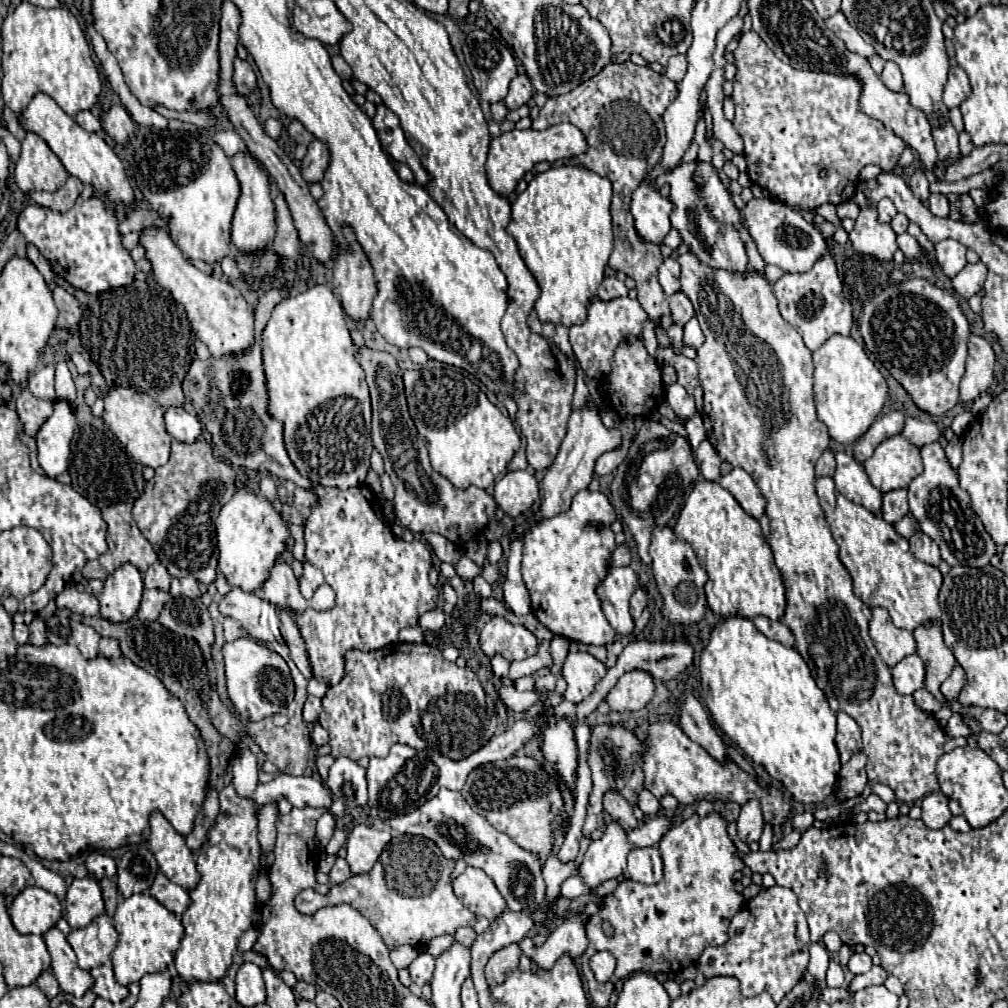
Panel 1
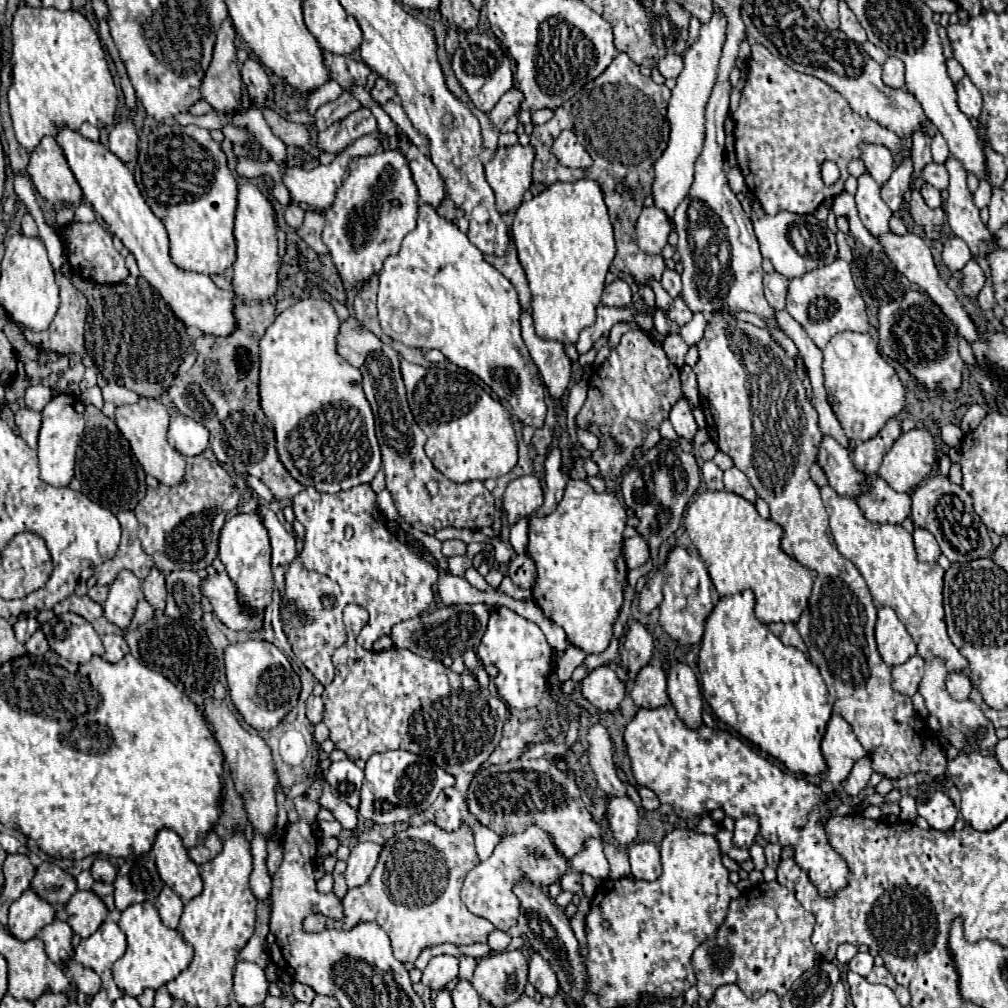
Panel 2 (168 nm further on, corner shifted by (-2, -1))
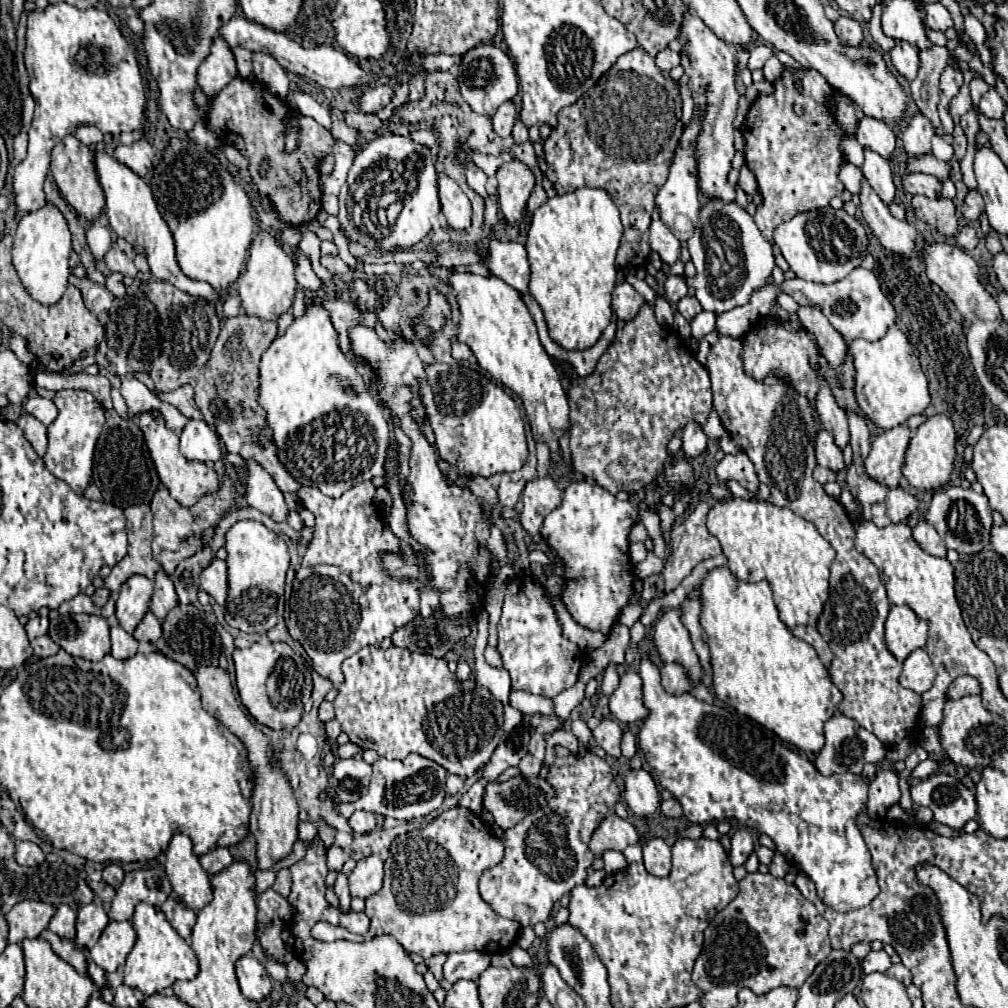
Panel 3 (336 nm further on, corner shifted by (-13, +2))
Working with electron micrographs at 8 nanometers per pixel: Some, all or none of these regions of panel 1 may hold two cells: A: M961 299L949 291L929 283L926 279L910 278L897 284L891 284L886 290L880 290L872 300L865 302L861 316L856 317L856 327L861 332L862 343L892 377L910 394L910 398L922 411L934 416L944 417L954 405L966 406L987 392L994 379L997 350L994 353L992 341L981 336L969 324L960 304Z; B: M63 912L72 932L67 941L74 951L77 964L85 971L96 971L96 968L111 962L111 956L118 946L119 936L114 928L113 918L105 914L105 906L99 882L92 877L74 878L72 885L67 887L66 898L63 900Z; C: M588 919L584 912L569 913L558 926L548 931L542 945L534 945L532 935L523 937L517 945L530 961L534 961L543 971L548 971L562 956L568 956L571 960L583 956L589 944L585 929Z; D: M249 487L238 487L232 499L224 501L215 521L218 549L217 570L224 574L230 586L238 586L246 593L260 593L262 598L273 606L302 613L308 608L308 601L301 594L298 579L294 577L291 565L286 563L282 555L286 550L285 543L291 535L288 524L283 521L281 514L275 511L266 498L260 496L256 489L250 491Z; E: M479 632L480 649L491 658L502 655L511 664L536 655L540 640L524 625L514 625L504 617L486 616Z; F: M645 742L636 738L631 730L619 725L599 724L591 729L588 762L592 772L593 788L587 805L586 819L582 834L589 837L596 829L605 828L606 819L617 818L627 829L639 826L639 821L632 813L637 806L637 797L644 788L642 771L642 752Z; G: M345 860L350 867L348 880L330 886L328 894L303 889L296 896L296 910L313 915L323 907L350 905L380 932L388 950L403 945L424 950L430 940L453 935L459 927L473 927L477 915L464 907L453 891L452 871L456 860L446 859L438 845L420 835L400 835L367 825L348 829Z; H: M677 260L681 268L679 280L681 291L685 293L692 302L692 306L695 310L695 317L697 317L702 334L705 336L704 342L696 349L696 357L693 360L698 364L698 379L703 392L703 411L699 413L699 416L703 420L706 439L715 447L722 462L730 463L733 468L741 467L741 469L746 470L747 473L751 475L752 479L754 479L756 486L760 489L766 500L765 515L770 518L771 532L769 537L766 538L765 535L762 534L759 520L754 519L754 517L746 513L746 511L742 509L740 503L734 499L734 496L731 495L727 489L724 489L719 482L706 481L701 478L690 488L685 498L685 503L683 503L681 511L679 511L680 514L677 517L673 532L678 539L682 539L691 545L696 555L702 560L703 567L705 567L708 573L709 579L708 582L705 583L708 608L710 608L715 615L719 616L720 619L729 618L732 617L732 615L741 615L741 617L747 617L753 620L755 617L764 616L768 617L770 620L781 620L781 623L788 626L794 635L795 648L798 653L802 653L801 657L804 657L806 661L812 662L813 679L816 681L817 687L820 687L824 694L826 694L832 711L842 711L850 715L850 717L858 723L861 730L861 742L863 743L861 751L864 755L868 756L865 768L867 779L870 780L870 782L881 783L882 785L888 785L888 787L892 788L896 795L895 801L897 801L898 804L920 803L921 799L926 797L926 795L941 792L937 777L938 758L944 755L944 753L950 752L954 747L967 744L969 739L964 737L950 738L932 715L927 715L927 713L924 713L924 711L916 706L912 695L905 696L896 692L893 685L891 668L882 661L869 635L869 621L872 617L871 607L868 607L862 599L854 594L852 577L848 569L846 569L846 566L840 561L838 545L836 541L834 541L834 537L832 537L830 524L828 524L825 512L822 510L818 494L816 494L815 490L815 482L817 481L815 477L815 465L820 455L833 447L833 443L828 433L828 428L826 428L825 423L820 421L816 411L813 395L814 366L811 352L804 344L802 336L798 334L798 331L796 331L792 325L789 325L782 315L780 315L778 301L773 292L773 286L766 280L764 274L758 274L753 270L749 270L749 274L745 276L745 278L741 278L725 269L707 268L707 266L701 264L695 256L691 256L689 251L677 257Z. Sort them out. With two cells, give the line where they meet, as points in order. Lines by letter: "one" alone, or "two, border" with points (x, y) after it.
A: two, border (972, 329), (967, 336), (964, 373), (958, 386), (960, 404)
B: two, border (104, 914), (99, 914), (83, 928), (73, 929)
C: one
D: two, border (281, 554), (267, 571), (266, 578), (260, 587), (260, 592)
E: one
F: two, border (633, 806), (616, 789), (609, 788), (602, 794), (602, 807), (607, 816)
G: two, border (392, 833), (371, 869), (365, 873), (351, 876)
H: two, border (767, 538), (767, 543), (771, 548), (773, 559), (785, 586), (786, 606), (781, 619)

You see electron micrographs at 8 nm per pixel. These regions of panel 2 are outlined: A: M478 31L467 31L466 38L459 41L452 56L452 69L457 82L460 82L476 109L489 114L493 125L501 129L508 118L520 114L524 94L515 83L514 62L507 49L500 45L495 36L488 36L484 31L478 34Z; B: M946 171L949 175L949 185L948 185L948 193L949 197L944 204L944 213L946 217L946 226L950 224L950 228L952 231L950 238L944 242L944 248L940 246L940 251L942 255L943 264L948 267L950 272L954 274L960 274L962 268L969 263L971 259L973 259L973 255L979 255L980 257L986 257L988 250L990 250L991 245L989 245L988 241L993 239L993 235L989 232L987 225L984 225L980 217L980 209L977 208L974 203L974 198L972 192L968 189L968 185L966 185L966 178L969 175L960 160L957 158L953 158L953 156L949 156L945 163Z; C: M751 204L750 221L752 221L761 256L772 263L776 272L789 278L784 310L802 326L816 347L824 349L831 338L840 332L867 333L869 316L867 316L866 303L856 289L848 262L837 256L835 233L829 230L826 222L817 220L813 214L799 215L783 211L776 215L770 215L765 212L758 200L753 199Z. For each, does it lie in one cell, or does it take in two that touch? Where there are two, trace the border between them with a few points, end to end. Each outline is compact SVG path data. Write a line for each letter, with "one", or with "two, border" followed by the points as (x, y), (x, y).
A: two, border (515, 83), (499, 98), (489, 113)
B: two, border (950, 234), (958, 236), (968, 246), (972, 255)
C: two, border (837, 256), (826, 265), (821, 265), (806, 271), (802, 275), (789, 279)

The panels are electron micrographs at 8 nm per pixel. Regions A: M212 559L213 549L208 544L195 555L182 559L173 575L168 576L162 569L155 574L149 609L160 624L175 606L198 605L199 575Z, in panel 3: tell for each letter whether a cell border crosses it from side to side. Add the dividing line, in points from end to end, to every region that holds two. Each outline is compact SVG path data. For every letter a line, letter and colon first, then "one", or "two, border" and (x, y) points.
A: two, border (170, 576), (174, 591), (179, 605)

